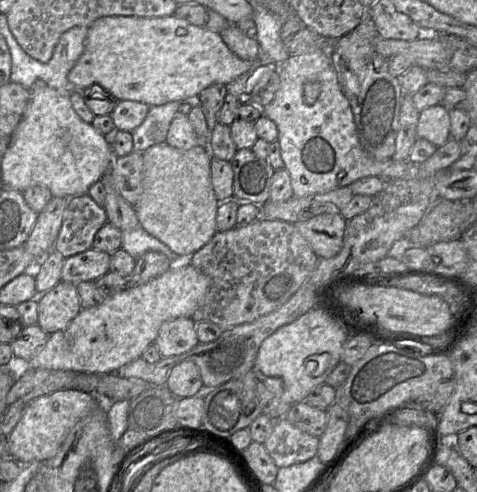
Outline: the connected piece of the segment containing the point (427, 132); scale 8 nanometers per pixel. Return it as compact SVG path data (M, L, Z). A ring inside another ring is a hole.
M441 104L420 111L416 135L436 147L445 144L451 138L449 111Z

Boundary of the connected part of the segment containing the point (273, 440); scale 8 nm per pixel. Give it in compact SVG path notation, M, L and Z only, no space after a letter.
M283 417L274 421L273 430L263 445L276 466L282 468L316 456L319 438L305 433Z

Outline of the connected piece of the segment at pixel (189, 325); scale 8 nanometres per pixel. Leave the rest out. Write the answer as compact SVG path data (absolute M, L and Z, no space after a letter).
M189 317L163 323L154 342L163 358L186 353L198 343L196 323Z

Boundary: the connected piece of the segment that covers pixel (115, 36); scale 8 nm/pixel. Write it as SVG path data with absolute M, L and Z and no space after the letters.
M174 14L161 17L139 17L139 16L104 16L95 20L88 28L88 34L85 40L84 52L76 64L68 73L68 80L76 90L98 84L104 90L109 92L116 100L131 100L145 103L146 105L156 106L171 101L180 101L189 97L199 96L200 92L214 83L228 84L239 75L247 72L254 61L243 60L230 51L222 40L219 33L195 26L188 21L178 18Z

